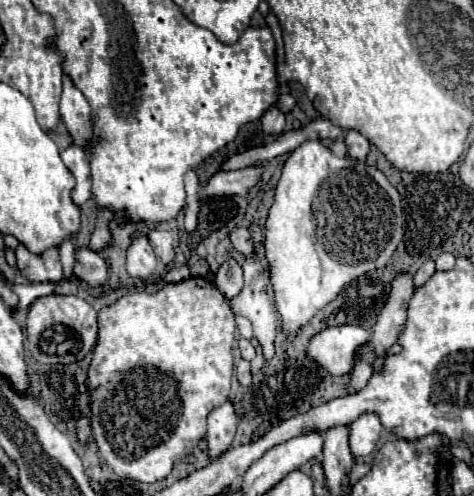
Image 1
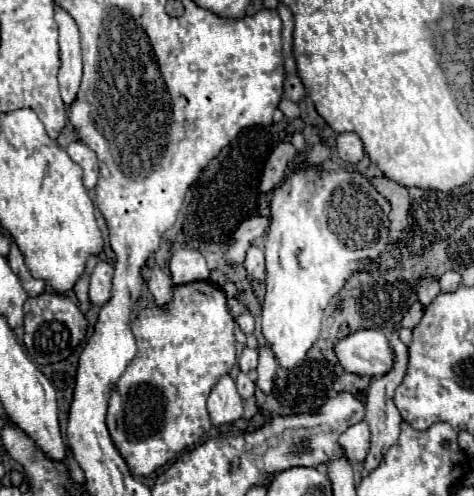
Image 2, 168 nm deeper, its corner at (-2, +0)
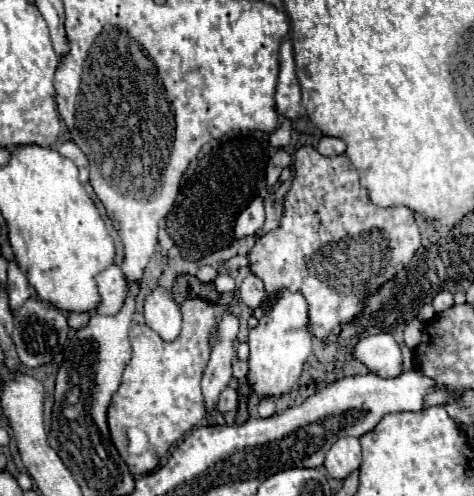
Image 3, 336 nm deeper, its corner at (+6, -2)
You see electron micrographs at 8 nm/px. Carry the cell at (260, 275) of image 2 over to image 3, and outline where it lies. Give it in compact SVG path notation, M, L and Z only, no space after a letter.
M248 274L240 286L240 300L248 306L248 308L258 308L266 298L264 292L264 284L260 278L256 278L254 274Z

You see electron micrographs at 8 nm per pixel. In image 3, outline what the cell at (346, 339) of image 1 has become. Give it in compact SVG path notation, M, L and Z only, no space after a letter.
M380 332L362 338L354 348L354 356L382 378L396 378L402 374L402 350L390 334Z

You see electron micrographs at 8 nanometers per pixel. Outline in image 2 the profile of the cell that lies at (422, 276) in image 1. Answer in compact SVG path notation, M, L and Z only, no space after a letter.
M422 276L418 282L416 282L416 296L418 300L428 306L430 300L440 292L440 286L438 286L438 280L432 280L432 276Z

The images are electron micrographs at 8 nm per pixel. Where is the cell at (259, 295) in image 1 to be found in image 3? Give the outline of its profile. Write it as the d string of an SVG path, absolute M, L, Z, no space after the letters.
M262 398L262 400L258 402L258 414L260 414L262 418L274 416L274 414L276 414L276 402L274 402L272 398Z

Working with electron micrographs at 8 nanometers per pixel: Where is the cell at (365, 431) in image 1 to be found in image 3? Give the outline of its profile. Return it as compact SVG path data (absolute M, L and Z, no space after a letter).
M344 436L334 442L330 452L326 454L324 466L332 478L344 480L350 472L358 470L360 460L362 460L362 452L360 452L358 438Z

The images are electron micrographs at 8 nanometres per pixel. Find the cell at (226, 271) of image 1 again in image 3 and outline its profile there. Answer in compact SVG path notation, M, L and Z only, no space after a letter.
M256 196L248 204L248 208L240 214L240 218L236 220L234 238L240 240L248 234L256 234L258 230L262 230L262 226L264 226L264 200L262 200L262 196Z

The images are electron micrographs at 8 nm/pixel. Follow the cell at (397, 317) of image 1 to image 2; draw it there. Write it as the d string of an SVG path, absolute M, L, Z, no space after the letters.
M416 302L416 304L412 304L412 308L408 308L408 312L402 316L402 320L394 326L394 330L392 330L392 334L390 334L390 344L392 344L392 354L396 356L396 360L394 360L394 364L392 364L392 372L388 372L388 374L384 374L384 376L378 376L378 378L372 378L370 380L370 384L368 384L368 388L366 388L366 422L368 422L368 426L370 426L370 432L372 432L372 448L370 448L370 454L366 456L366 460L364 460L364 474L368 474L368 472L372 472L378 464L380 464L380 460L384 458L384 452L392 446L392 444L396 444L396 440L398 440L398 436L400 436L400 424L402 424L402 418L400 418L400 412L396 410L396 406L394 406L394 402L392 402L392 394L394 394L394 390L398 388L398 384L402 382L402 378L404 378L404 374L406 374L406 364L408 364L408 346L404 346L402 342L400 342L400 338L398 338L398 332L402 330L402 328L414 328L418 322L420 322L420 318L422 318L422 310L424 310L424 306L420 304L420 302Z

